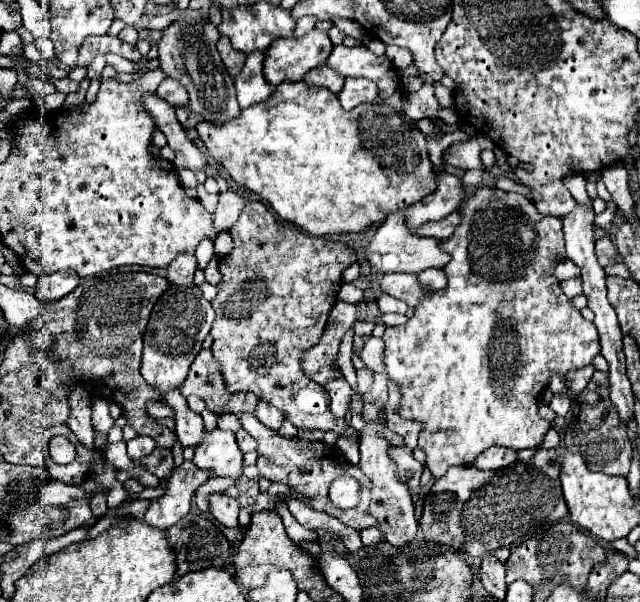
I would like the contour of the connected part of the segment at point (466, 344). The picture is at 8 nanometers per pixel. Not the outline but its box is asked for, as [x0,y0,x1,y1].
[384,187,600,479]

